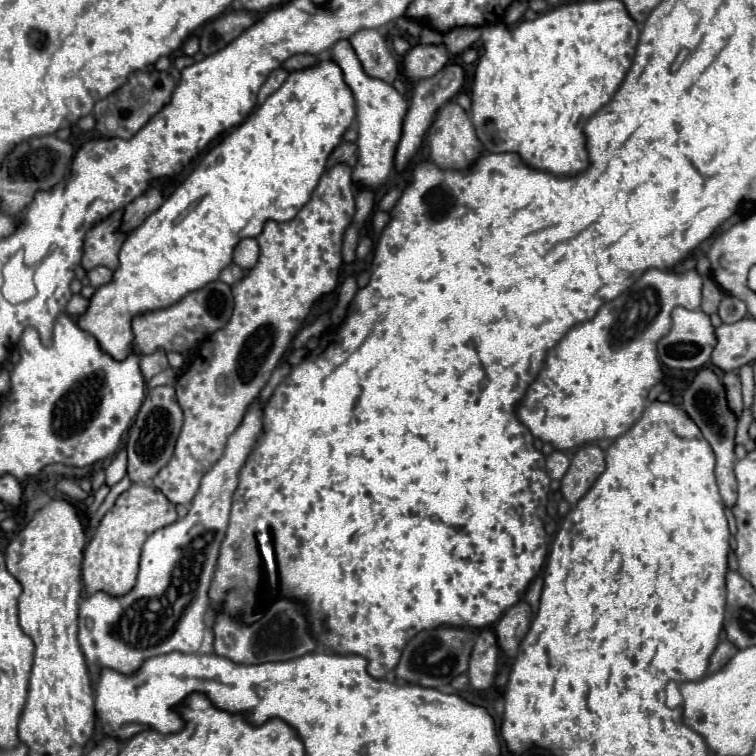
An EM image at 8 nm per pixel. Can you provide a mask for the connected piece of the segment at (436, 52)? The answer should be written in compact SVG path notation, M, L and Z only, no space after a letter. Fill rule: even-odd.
M414 46L404 56L404 76L414 84L420 74L422 78L434 76L438 70L442 70L450 62L448 52L444 46Z

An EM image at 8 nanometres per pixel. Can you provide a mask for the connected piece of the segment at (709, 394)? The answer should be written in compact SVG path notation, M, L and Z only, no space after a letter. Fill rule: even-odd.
M702 368L686 384L686 388L684 388L684 392L680 396L682 396L682 406L684 406L686 416L700 428L702 436L708 440L708 444L714 450L714 456L716 456L716 478L718 478L718 486L720 486L720 496L722 496L722 500L724 500L726 506L732 506L734 504L734 496L736 496L734 436L736 436L738 418L736 418L736 414L728 406L726 388L724 388L722 380L710 368Z

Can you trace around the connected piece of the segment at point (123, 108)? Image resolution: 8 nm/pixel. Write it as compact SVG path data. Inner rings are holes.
M142 70L142 72L134 72L130 74L130 80L114 94L110 94L108 98L100 100L94 106L94 118L96 118L96 130L106 136L106 138L132 138L140 128L144 128L148 124L148 120L158 114L172 98L176 84L172 80L172 76L168 72L158 72L158 70ZM106 116L114 116L118 122L116 130L108 130L104 120Z

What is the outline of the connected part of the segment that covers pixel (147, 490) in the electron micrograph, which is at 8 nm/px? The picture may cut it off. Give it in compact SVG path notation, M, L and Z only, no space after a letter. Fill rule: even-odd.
M132 484L116 500L116 504L106 512L106 516L100 520L92 540L85 546L82 561L82 582L84 582L86 594L96 594L96 592L106 592L110 596L124 596L124 594L128 594L134 588L134 584L136 584L140 552L142 552L144 540L152 532L156 532L156 530L160 530L160 528L164 528L164 526L168 526L168 524L172 524L176 520L178 520L176 506L170 504L170 500L166 500L166 496L162 496L162 492L158 492L156 488L146 486L146 484Z

